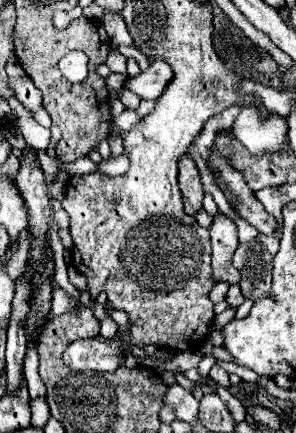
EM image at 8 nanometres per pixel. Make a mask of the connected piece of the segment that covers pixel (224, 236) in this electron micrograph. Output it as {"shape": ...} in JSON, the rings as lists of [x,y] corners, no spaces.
{"shape":[[[217,212],[213,216],[213,224],[209,228],[211,232],[211,246],[213,246],[213,276],[215,282],[227,280],[229,284],[237,284],[241,278],[241,272],[233,268],[233,254],[237,250],[237,226],[235,222],[225,216],[223,212]]]}

